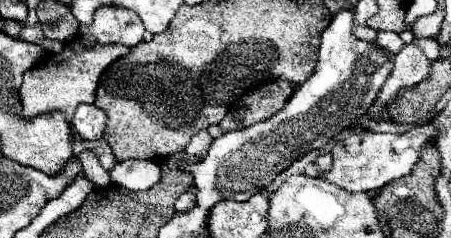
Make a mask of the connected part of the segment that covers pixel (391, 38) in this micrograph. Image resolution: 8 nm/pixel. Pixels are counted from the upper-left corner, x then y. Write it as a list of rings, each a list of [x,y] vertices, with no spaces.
[[[379,32],[375,44],[389,50],[389,52],[393,52],[393,54],[397,54],[405,46],[403,40],[399,38],[399,34],[395,34],[395,32]]]

